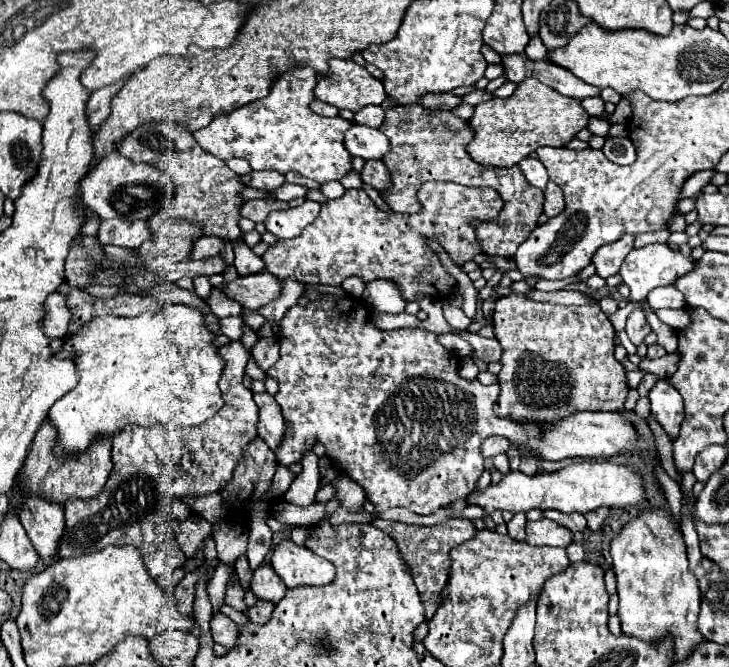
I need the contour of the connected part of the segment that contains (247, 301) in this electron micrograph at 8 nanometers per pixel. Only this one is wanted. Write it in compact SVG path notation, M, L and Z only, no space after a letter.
M259 272L253 276L237 278L231 284L223 282L221 290L225 290L225 294L229 298L243 304L243 308L259 310L261 306L265 306L281 296L281 280L269 272Z

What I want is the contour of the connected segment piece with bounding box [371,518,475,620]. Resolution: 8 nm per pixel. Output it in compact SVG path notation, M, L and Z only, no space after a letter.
M375 518L375 520L371 520L371 524L377 526L379 530L383 530L385 534L391 534L391 538L401 548L401 554L405 556L405 560L411 566L411 572L415 576L415 584L417 584L417 590L421 594L421 602L425 606L425 616L429 620L433 616L433 612L437 610L439 594L447 584L449 550L455 544L471 540L471 536L475 534L475 528L473 528L471 520L451 518L451 520L447 520L443 524L435 524L435 526L409 526L409 524L403 524L403 522L389 522L389 520L383 520L383 518Z

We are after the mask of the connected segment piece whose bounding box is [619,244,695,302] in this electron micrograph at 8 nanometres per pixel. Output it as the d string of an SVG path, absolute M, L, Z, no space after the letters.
M647 244L643 248L633 248L627 258L621 264L621 278L623 282L631 288L631 302L639 302L645 300L647 294L659 286L669 286L675 284L677 276L689 272L689 268L693 266L693 258L685 258L681 252L673 252L667 244Z

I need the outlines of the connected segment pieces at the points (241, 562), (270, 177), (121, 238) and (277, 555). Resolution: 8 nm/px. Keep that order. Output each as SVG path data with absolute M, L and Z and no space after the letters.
M239 556L237 562L235 562L235 572L239 574L239 580L241 580L241 586L249 584L251 582L251 574L249 574L249 562L247 556Z
M269 170L269 172L251 172L249 176L241 176L241 178L251 188L265 190L265 192L273 192L273 190L277 190L277 188L281 188L285 184L285 176L281 172L275 172L275 170Z
M103 220L99 226L99 244L117 244L127 248L139 248L151 238L145 220Z
M281 540L275 546L271 566L287 588L325 586L335 578L335 566L329 560L317 556L307 546L297 546L293 540Z

